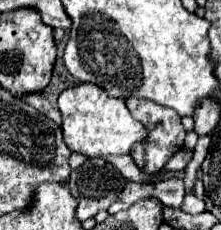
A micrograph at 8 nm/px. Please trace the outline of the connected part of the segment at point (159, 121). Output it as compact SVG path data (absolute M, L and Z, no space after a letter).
M125 100L127 108L131 110L131 114L147 128L147 138L141 144L133 146L131 158L137 164L139 170L143 170L145 174L155 174L161 172L165 168L165 164L169 162L169 158L179 152L183 148L183 140L185 140L185 128L181 126L181 116L177 116L177 112L173 112L171 108L153 104L151 100Z

